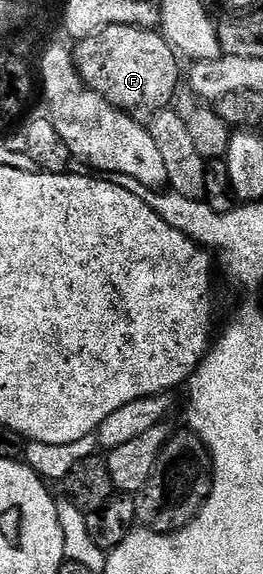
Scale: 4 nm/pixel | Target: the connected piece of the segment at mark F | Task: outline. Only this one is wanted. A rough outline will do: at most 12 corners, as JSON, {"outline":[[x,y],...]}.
{"outline":[[112,25],[75,49],[77,74],[152,122],[182,84],[160,32]]}

